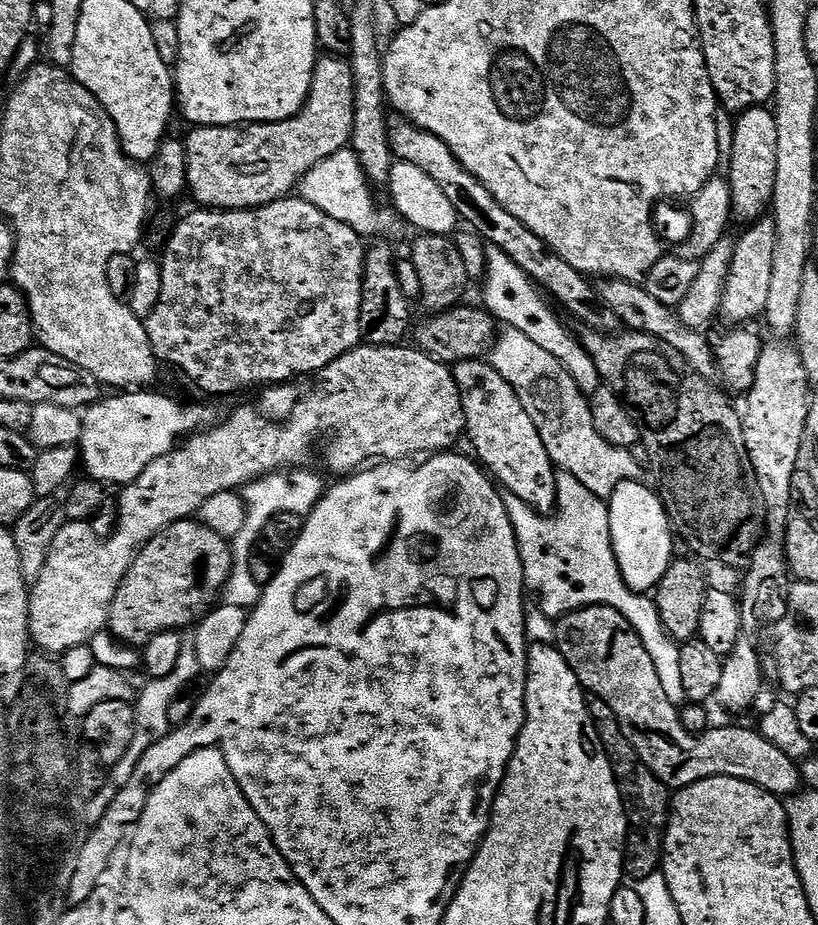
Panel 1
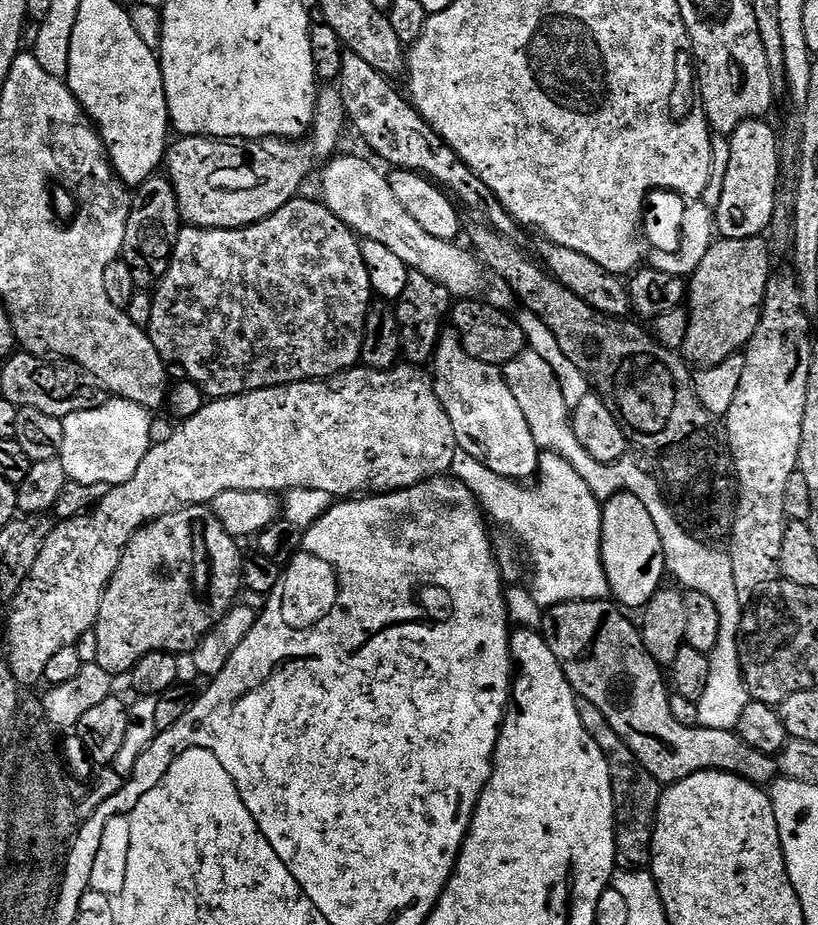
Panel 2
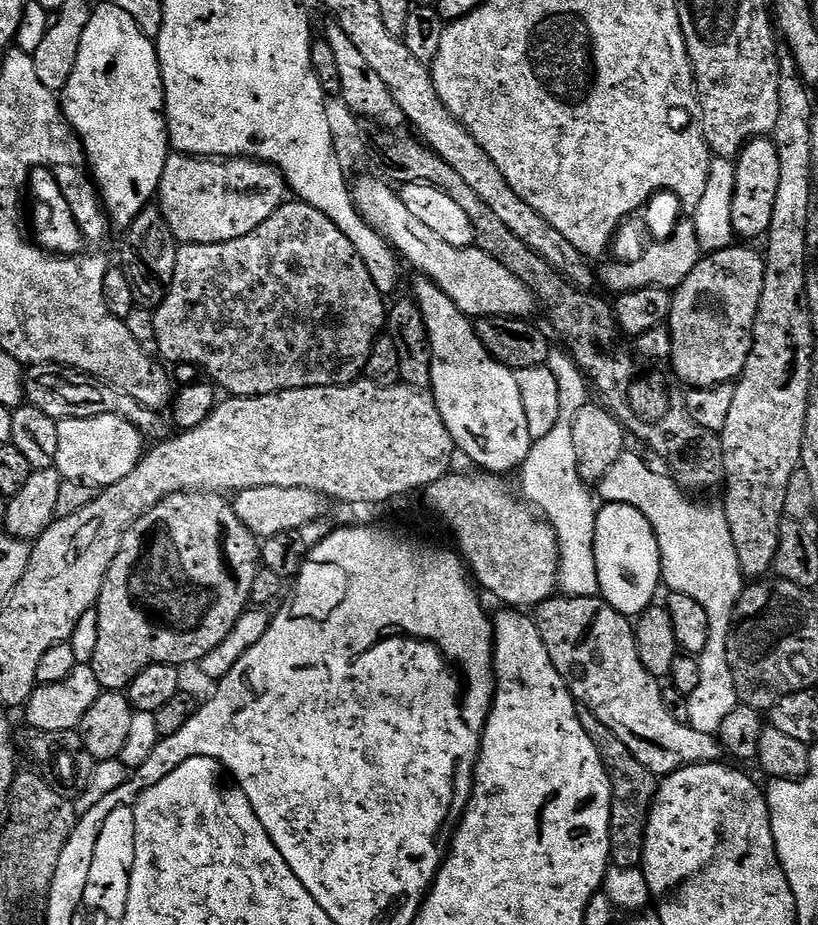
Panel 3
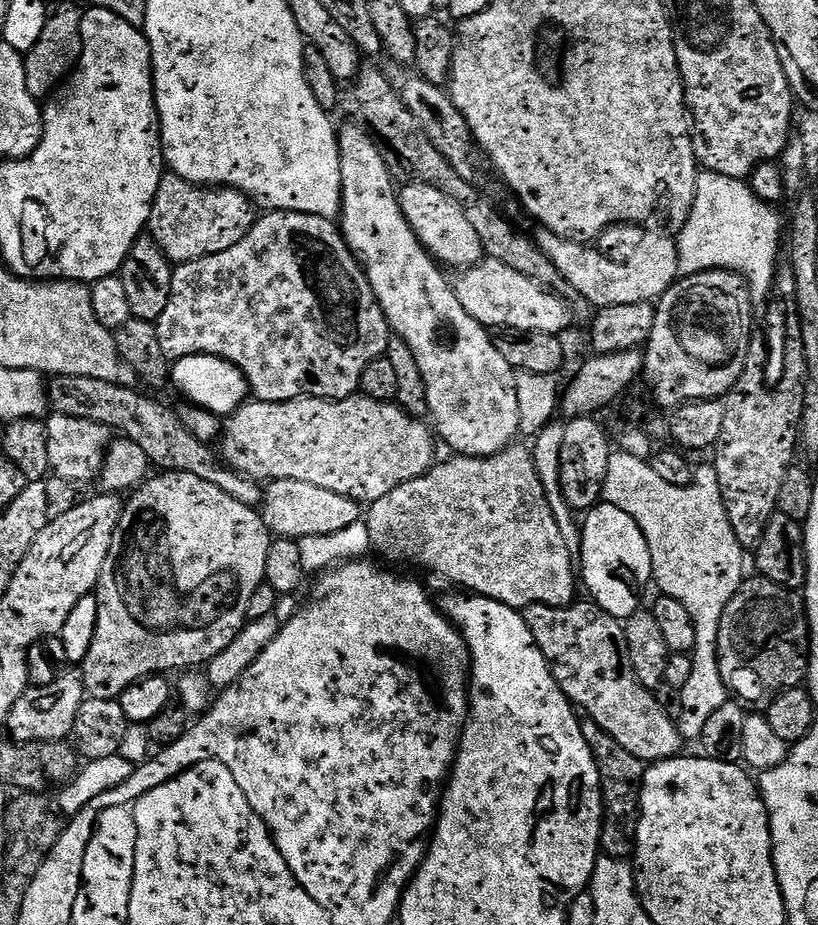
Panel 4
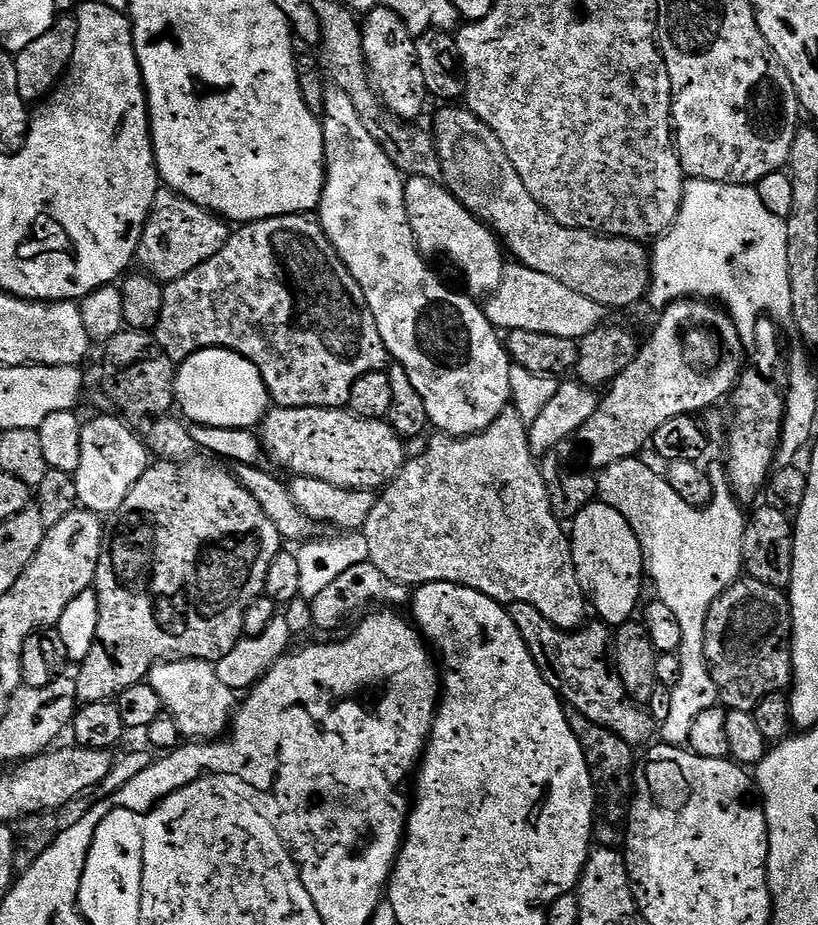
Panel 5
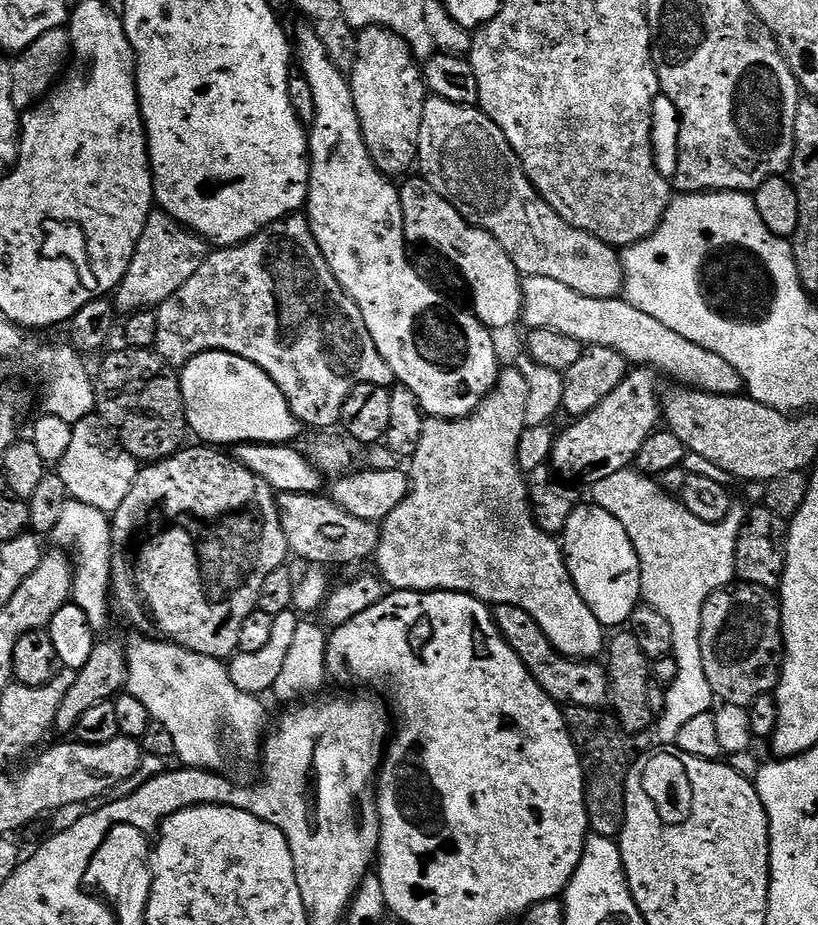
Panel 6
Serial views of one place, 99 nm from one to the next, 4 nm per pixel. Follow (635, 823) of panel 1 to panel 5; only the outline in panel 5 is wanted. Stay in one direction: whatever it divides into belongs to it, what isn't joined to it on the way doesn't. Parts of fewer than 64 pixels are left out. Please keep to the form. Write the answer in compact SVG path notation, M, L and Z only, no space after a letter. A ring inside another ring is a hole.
M572 710L568 712L570 730L582 746L582 754L588 763L592 775L592 784L596 788L596 814L594 817L594 840L599 847L623 849L628 839L628 812L632 809L632 794L638 767L633 745L627 744L621 736L590 722L586 714Z

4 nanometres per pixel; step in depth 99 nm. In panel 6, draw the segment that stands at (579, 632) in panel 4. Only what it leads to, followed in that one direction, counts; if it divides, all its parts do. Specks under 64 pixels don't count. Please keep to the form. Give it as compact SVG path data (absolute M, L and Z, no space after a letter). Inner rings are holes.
M509 604L495 605L494 615L500 633L504 640L522 658L522 662L530 670L534 682L546 690L550 699L561 706L586 706L587 708L603 709L610 700L610 685L608 683L608 669L603 663L595 659L569 660L567 656L553 646L550 638L542 634L538 622L526 610Z

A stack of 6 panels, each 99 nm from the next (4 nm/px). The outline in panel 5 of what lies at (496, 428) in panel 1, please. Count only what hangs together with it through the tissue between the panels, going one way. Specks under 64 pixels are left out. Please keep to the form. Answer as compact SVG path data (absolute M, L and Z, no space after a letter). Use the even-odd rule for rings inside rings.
M329 87L325 94L325 108L322 116L324 126L324 189L322 190L322 198L318 209L318 219L322 230L326 234L326 238L330 238L338 258L342 258L342 262L346 266L346 270L354 278L354 282L358 282L358 286L362 286L362 294L366 294L366 306L370 306L370 314L374 314L374 322L378 322L378 334L382 334L382 342L386 346L389 357L395 363L401 364L406 370L406 374L410 374L410 382L414 382L414 390L418 390L422 402L426 402L429 425L433 429L439 430L443 435L453 438L457 436L478 436L486 430L486 426L490 426L490 422L494 422L494 418L498 418L498 414L502 414L504 409L509 407L512 399L510 370L513 363L511 358L508 357L505 341L502 339L498 329L486 318L483 307L471 295L463 294L464 296L459 296L458 293L451 292L432 273L431 266L423 260L425 257L422 255L420 245L417 244L414 238L410 218L406 214L405 177L396 169L394 162L390 162L384 147L374 138L370 138L370 130L366 130L366 126L362 126L362 118L358 118L358 110L354 110L354 102L350 102L349 96L340 88Z

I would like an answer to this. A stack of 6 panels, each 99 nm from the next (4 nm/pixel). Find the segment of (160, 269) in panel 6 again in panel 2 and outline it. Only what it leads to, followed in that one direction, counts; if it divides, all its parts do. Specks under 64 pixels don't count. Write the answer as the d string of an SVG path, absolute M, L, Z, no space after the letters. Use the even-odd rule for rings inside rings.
M324 86L319 89L316 118L306 138L282 140L278 136L265 136L263 140L216 140L213 136L180 136L173 139L166 153L166 174L178 198L181 221L194 228L245 228L270 218L270 214L301 195L300 187L316 167L317 171L337 155L336 147L347 124L348 105L344 103L343 92L336 86Z

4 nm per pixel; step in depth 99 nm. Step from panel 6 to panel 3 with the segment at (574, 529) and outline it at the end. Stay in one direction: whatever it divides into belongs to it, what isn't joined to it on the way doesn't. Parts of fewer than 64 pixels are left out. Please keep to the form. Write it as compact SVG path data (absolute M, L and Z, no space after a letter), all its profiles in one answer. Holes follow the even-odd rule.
M605 503L596 513L594 558L600 596L624 616L635 618L653 607L656 591L662 588L660 551L650 522L629 504Z

